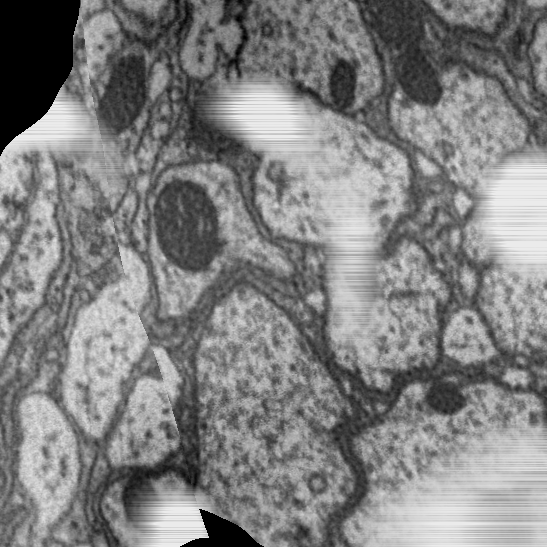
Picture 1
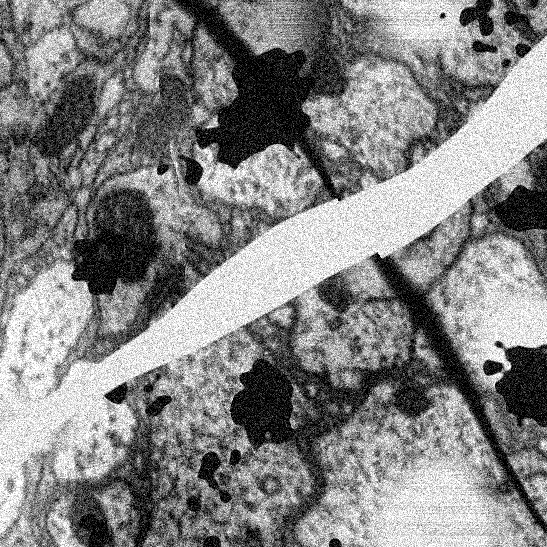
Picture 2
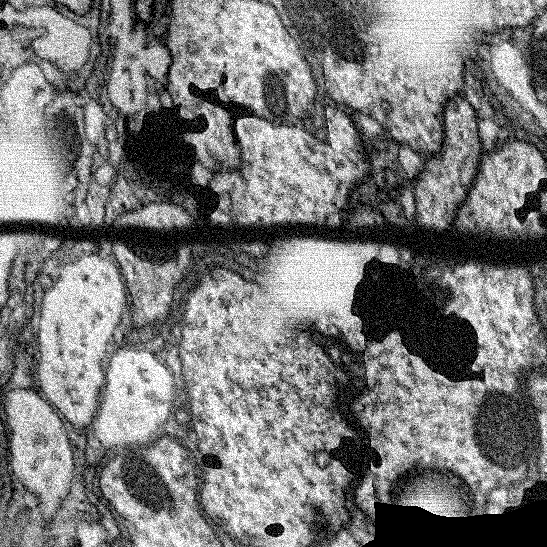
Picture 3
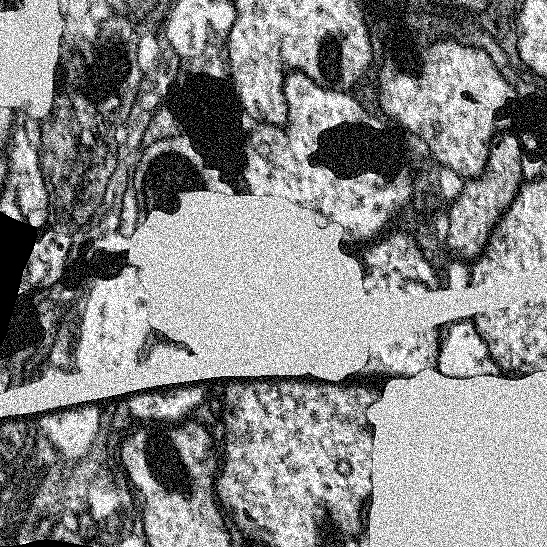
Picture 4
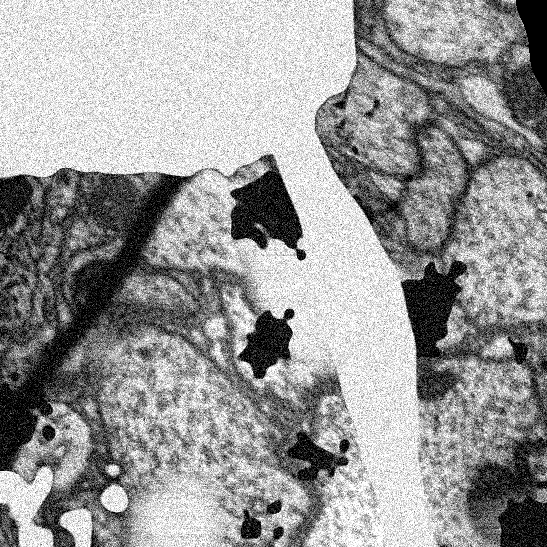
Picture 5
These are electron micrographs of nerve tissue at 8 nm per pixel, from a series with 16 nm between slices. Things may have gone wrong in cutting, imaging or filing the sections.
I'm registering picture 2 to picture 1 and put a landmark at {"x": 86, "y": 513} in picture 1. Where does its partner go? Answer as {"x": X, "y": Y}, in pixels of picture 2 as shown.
{"x": 32, "y": 530}

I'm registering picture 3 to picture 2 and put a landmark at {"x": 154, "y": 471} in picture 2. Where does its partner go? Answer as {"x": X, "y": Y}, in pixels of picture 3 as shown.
{"x": 198, "y": 422}

